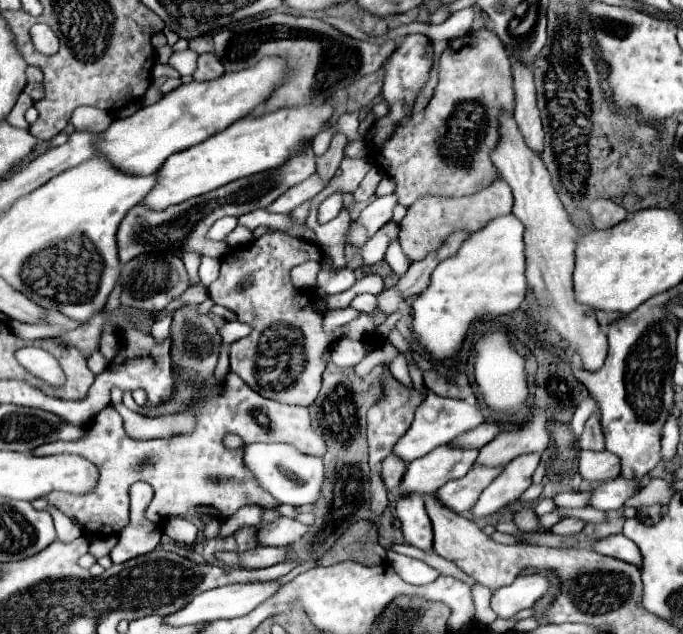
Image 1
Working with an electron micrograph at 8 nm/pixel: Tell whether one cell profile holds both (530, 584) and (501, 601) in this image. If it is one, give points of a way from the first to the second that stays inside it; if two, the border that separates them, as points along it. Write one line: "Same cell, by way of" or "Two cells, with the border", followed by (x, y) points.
Same cell, by way of (517, 596)

